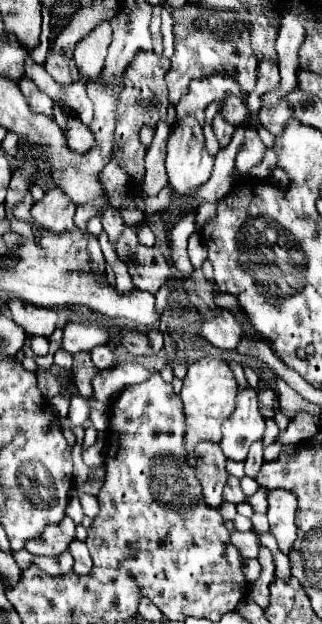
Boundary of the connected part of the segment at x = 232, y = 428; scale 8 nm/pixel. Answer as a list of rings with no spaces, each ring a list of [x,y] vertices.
[[[239,389],[237,407],[233,415],[223,423],[221,449],[227,459],[245,461],[247,449],[263,439],[265,419],[261,417],[257,393],[253,389]]]

